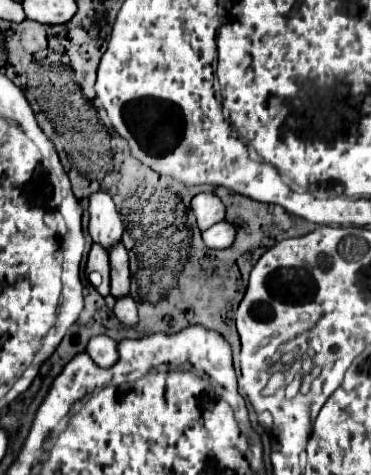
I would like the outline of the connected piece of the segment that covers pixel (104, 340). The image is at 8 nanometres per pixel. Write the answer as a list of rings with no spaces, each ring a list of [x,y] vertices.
[[[95,335],[87,343],[87,353],[97,365],[109,367],[113,361],[117,361],[117,343],[107,335]]]

